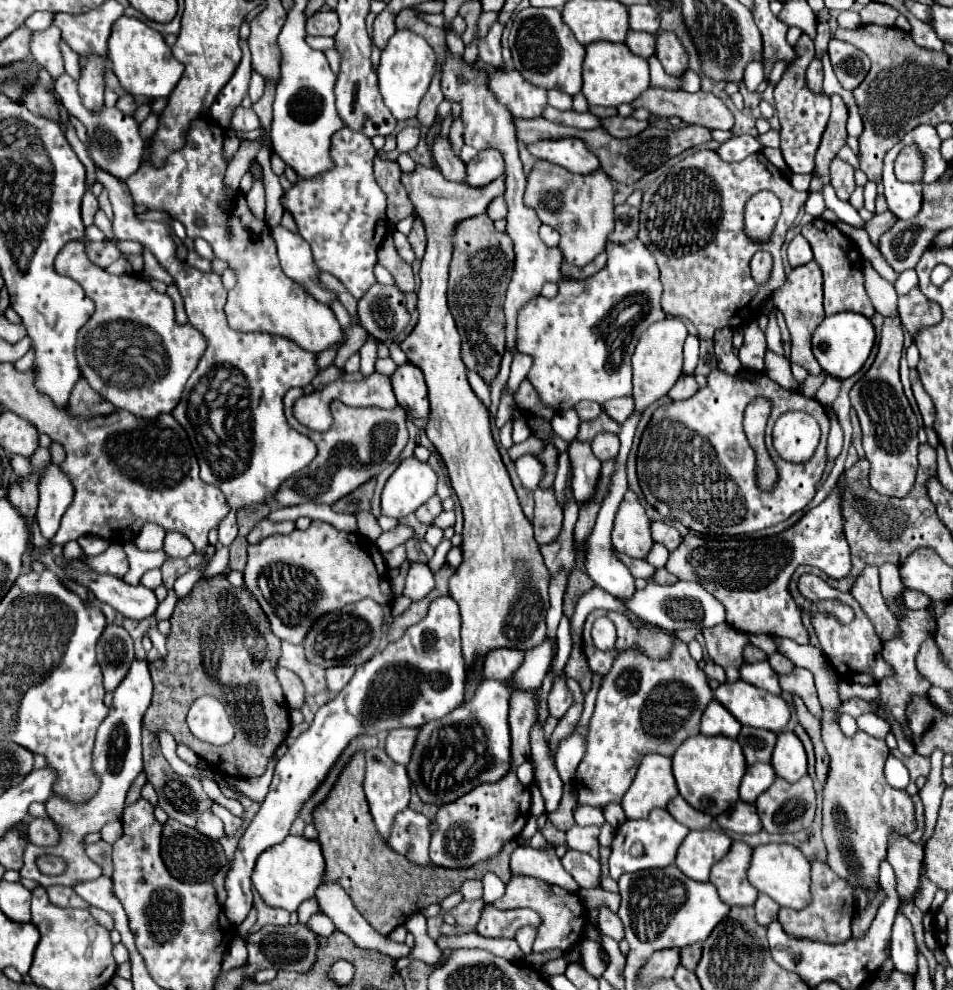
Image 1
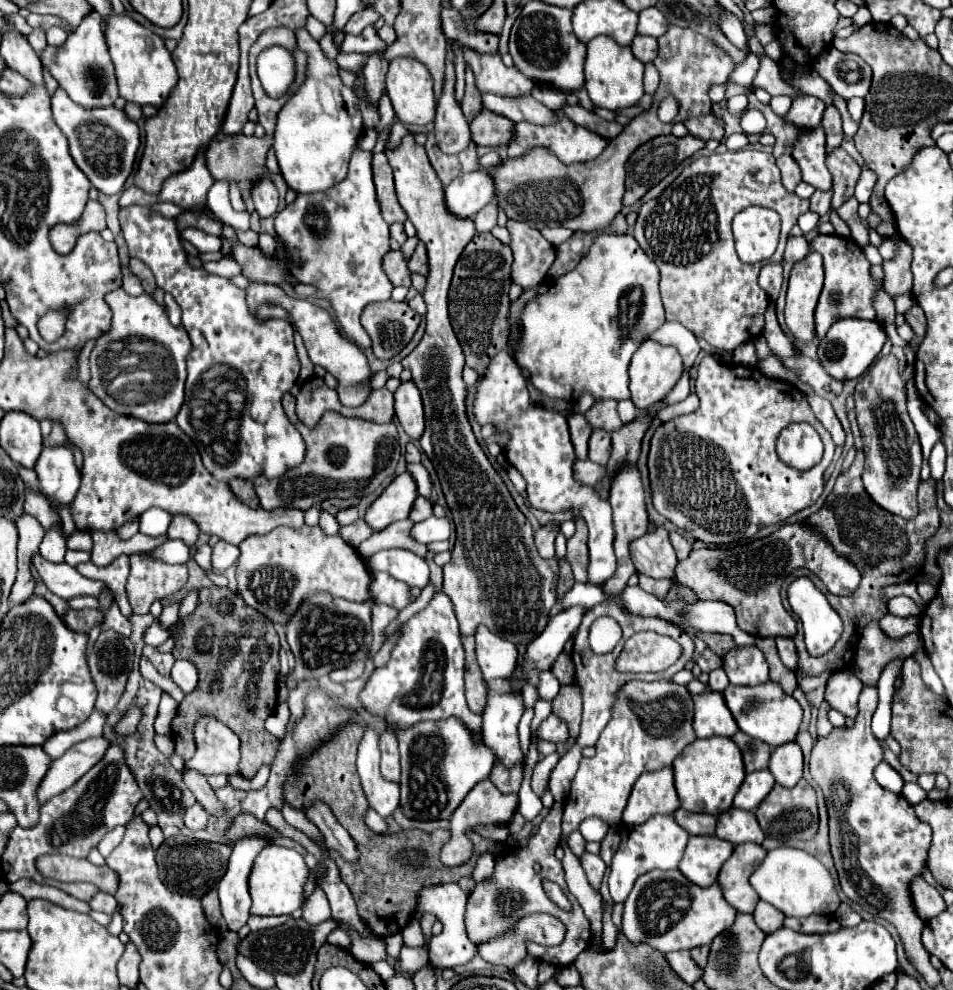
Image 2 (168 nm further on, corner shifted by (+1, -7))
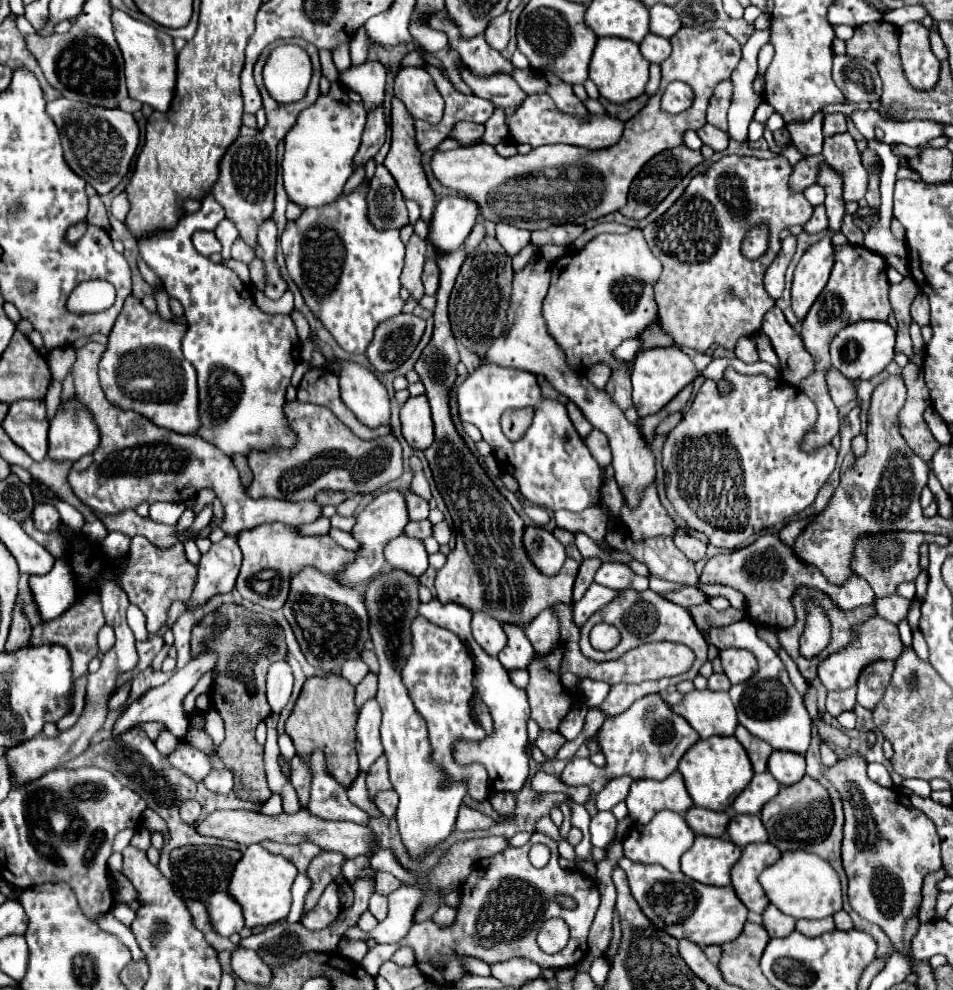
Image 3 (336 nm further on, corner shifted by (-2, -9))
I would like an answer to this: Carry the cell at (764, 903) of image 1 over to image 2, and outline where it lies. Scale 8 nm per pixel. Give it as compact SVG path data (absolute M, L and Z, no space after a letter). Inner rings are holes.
M759 902L757 908L755 908L755 912L753 912L753 916L755 916L755 924L757 924L765 934L775 932L777 928L781 928L781 926L783 926L783 918L785 918L777 908L769 906L767 902Z

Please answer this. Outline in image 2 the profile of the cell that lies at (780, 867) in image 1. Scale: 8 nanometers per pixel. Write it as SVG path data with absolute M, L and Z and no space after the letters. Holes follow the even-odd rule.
M787 846L767 852L765 860L751 874L751 886L761 900L775 906L785 916L805 918L811 914L835 914L841 904L829 870L811 854Z

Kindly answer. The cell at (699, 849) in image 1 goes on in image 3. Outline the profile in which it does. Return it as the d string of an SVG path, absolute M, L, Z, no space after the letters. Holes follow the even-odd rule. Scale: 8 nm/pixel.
M696 836L692 848L682 854L682 872L702 884L728 886L730 870L740 854L742 848L728 838Z

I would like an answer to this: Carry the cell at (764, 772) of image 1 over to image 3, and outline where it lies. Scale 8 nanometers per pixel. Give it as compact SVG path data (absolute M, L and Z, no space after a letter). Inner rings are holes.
M770 772L754 774L752 782L742 790L742 794L734 800L732 810L738 814L760 814L762 806L772 800L780 790L780 784L774 780Z

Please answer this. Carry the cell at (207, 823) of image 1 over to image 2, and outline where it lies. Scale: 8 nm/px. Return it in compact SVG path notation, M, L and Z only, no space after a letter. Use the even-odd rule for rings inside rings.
M195 804L185 814L185 826L191 828L191 830L205 830L207 828L207 820L209 820L209 814L201 808L201 804Z

